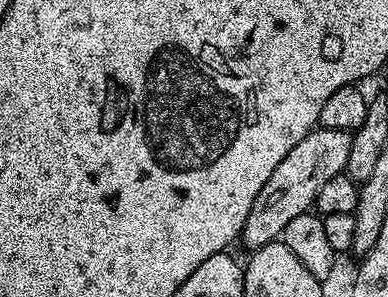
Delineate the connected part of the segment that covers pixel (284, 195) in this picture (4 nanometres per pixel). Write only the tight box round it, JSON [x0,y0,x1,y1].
[242,129,352,251]

